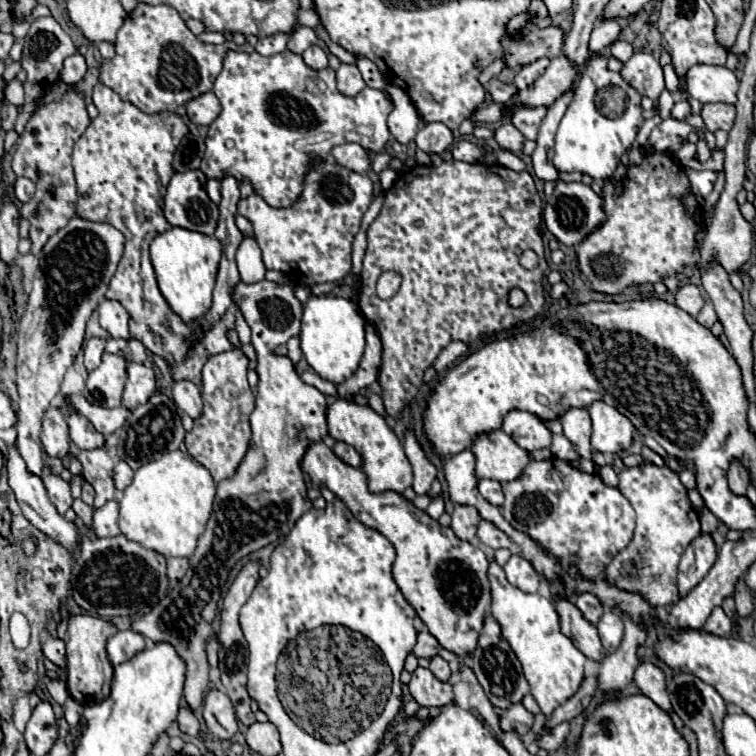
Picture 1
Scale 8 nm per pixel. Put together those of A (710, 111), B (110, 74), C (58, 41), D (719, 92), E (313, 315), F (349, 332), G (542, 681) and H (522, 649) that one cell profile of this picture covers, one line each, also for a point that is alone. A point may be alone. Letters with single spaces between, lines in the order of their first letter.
A
B
C
D
E F
G H

